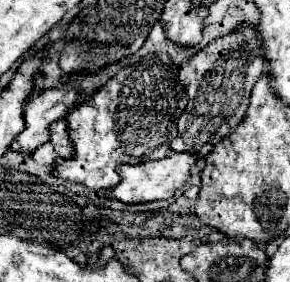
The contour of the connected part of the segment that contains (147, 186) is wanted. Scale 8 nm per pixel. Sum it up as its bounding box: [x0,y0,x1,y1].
[105,152,197,204]

